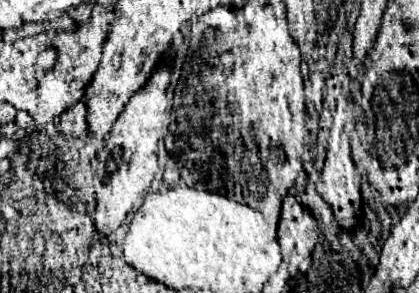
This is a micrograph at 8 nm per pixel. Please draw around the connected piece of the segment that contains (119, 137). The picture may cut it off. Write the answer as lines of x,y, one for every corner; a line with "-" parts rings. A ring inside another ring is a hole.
156,71
152,79
146,83
144,91
138,91
130,97
128,105
116,119
110,133
104,137
98,149
98,169
94,173
92,183
92,199
94,199
94,225
100,235
106,235
118,229
126,215
134,209
136,201
142,199
154,179
158,169
156,163
156,147
162,137
162,121
164,111
168,107
168,99
164,95
170,81
168,71

